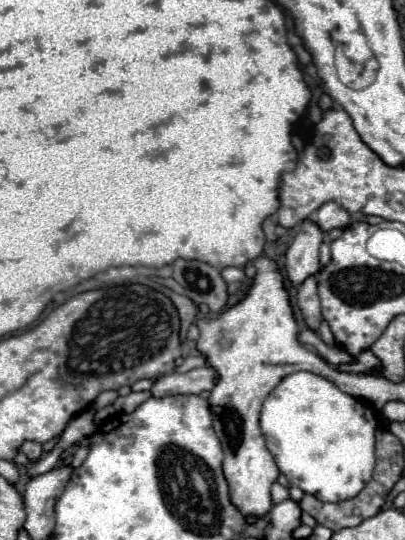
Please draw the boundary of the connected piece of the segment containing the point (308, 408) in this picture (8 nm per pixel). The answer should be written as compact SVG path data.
M293 372L265 398L261 410L261 432L265 444L281 474L305 494L313 494L323 502L343 502L359 494L371 480L375 468L375 430L379 426L377 412L357 398L341 392L327 378L313 372Z

